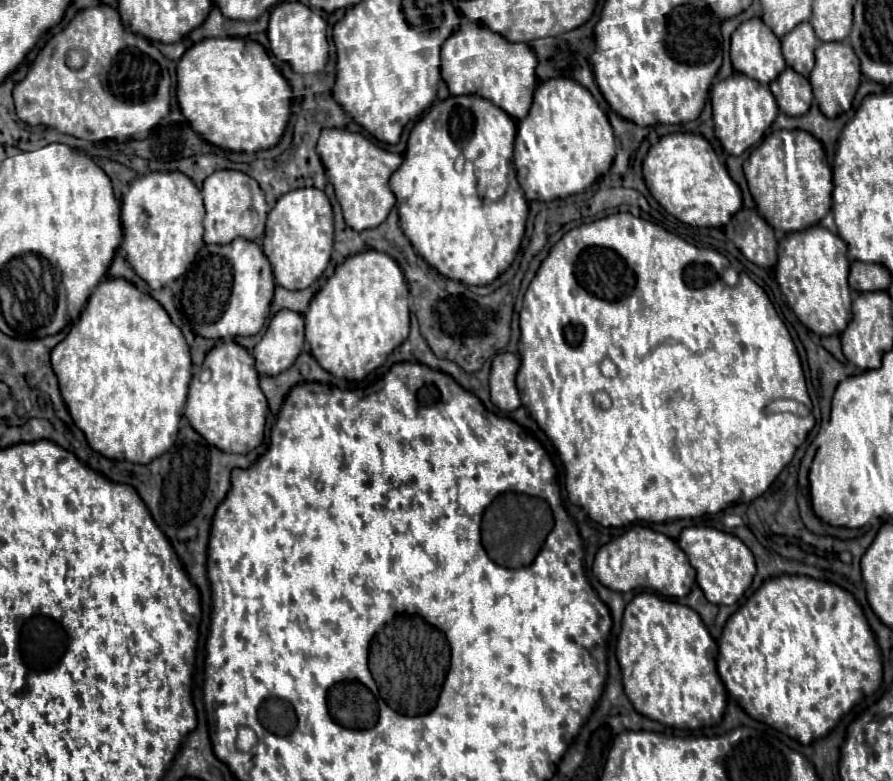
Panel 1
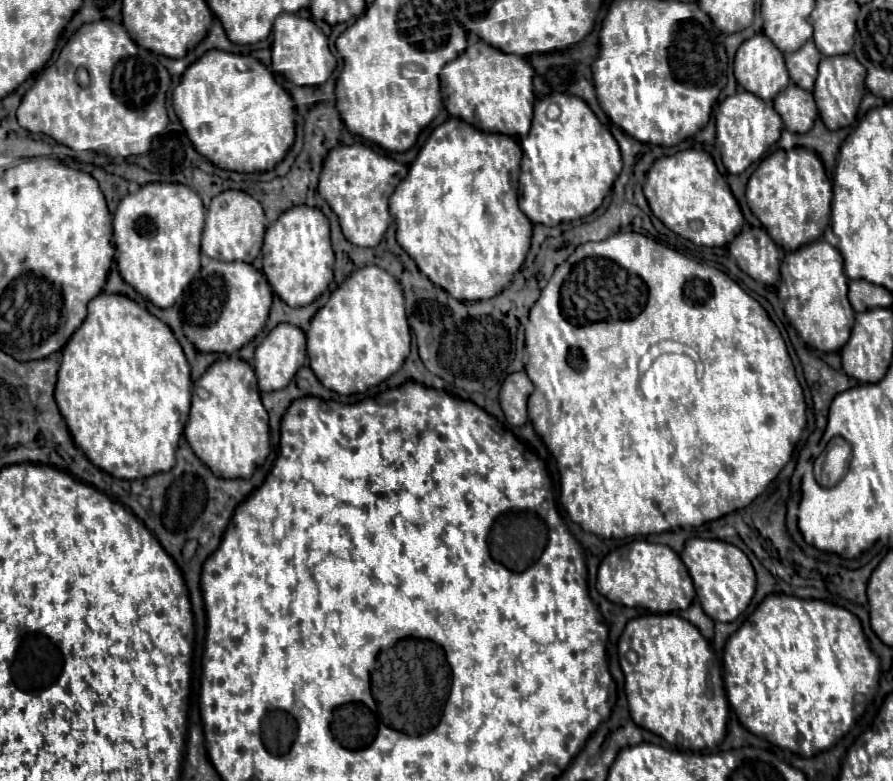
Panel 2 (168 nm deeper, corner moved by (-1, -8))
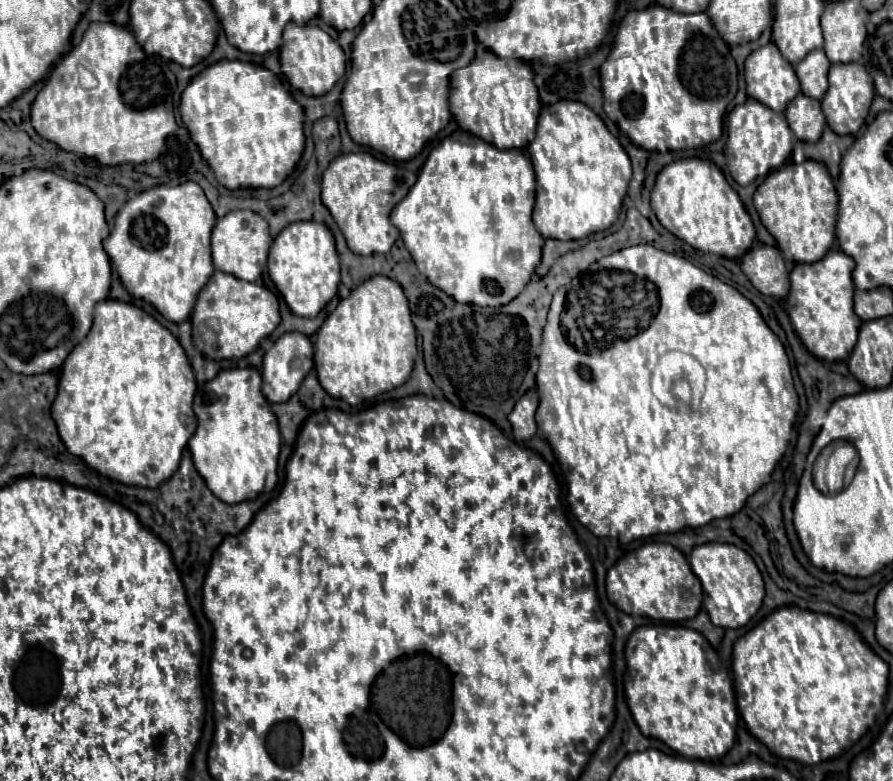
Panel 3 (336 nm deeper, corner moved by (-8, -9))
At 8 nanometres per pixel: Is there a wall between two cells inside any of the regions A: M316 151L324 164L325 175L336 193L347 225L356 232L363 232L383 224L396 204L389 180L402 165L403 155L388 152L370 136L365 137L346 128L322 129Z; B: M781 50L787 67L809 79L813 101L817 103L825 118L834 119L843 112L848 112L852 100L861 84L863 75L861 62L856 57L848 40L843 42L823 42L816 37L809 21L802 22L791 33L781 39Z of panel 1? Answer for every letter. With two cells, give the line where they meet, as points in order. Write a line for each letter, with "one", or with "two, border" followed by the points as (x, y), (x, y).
A: one
B: two, border (821, 43), (814, 51), (814, 65), (808, 74), (809, 78)

